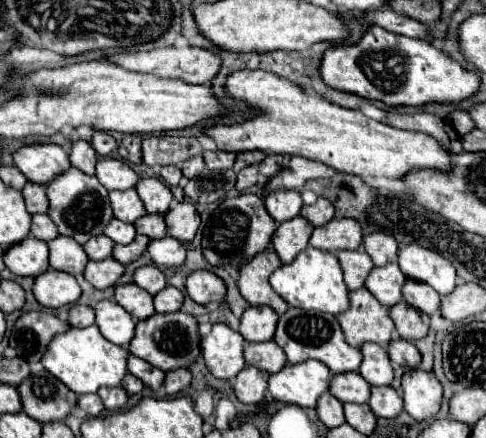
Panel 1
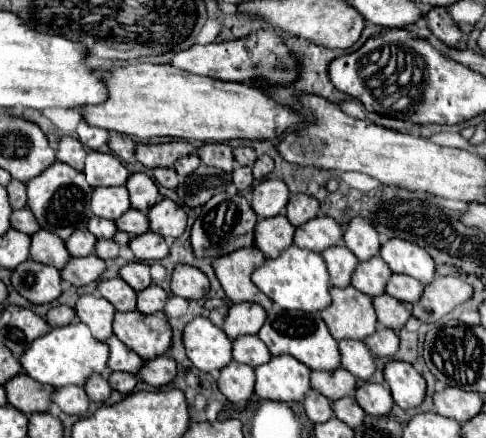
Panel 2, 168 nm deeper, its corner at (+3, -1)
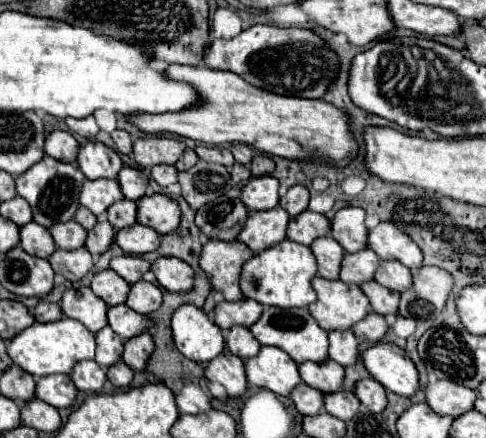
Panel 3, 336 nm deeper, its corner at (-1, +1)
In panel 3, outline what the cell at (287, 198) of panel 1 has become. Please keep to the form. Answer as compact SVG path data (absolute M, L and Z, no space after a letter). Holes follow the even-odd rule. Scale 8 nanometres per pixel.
M272 176L250 178L242 186L240 200L244 202L244 206L248 210L270 210L270 208L278 206L278 200L280 200L278 186L280 186L280 182Z

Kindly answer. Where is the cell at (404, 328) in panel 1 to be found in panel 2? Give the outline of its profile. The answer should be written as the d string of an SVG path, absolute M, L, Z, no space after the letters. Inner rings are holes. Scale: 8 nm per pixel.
M382 294L382 296L378 296L378 298L372 298L372 302L374 302L374 308L376 308L378 322L380 322L382 326L390 328L390 330L396 330L396 332L402 330L404 324L406 324L406 322L410 320L410 316L412 316L410 308L408 308L404 302L396 300L396 298L388 296L388 294Z

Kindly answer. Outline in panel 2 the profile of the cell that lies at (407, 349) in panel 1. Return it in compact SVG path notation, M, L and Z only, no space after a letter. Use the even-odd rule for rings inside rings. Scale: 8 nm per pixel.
M382 326L364 342L366 342L366 346L370 346L370 352L380 358L392 358L400 348L398 334L394 330L386 330Z

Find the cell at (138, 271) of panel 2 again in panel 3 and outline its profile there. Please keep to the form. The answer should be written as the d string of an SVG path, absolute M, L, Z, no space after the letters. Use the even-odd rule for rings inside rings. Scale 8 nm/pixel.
M116 256L110 260L110 268L120 274L128 284L136 282L142 278L144 272L150 270L150 262L138 258L138 256Z

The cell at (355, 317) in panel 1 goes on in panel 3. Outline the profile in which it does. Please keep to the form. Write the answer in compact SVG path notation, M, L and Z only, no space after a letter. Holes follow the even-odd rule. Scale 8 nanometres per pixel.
M316 276L312 280L312 288L318 298L308 306L308 310L324 330L350 330L352 324L370 312L366 294L356 284Z

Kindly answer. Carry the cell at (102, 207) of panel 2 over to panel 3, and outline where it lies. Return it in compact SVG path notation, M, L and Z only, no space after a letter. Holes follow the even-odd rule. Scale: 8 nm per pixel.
M96 178L96 180L84 180L78 200L80 200L80 204L86 206L94 216L102 216L112 202L124 200L124 196L122 196L122 192L120 192L118 180Z

